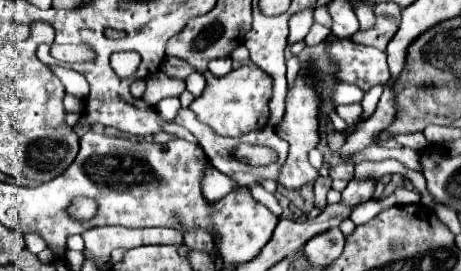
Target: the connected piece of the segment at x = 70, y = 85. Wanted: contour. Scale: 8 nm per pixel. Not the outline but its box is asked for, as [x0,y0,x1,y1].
[51,66,89,101]

